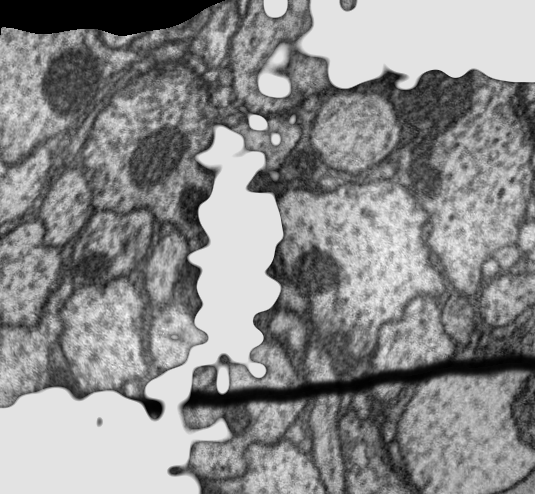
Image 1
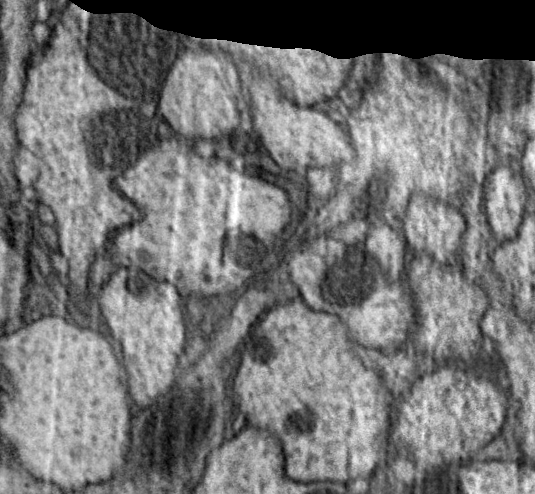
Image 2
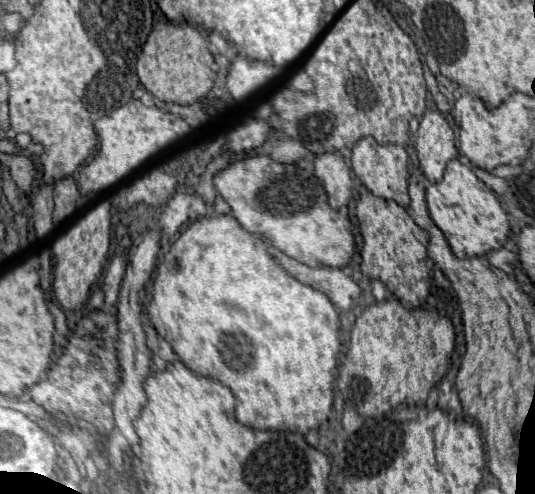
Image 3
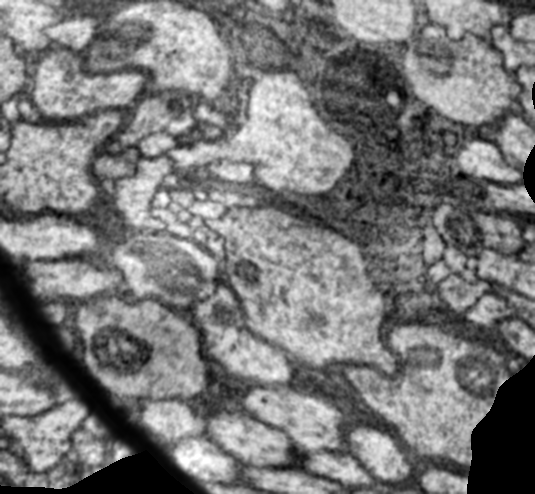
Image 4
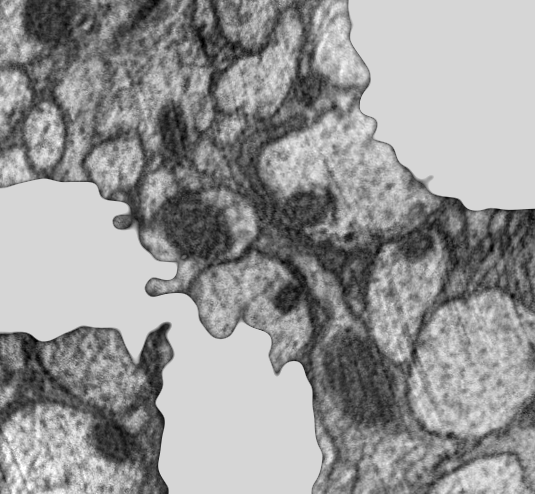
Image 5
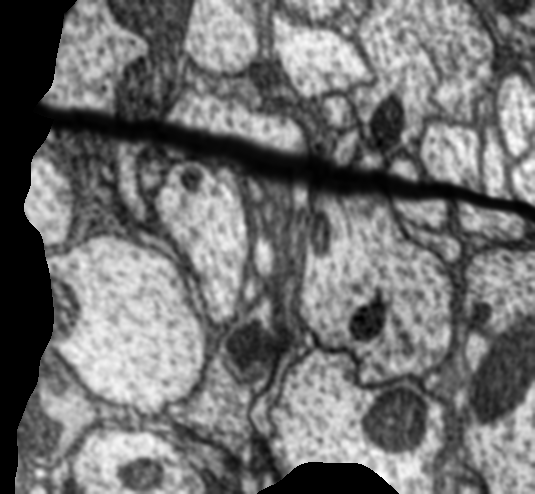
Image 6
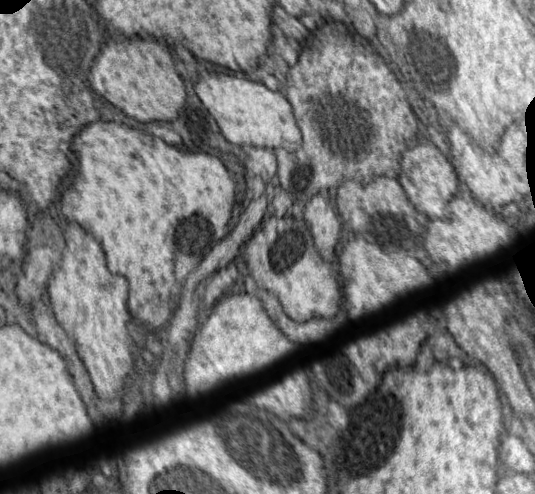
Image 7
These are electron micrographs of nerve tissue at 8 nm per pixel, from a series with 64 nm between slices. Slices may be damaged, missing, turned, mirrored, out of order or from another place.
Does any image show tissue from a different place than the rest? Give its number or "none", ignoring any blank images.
4

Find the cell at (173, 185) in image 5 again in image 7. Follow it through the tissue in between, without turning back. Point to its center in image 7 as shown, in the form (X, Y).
(319, 216)

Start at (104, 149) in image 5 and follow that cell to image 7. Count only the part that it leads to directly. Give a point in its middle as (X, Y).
(382, 216)

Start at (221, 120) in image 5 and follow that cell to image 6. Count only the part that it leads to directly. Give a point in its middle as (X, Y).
(337, 111)

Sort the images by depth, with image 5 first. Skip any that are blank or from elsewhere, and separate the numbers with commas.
5, 2, 6, 3, 1, 7

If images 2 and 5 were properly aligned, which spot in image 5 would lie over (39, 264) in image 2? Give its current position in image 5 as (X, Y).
(518, 223)

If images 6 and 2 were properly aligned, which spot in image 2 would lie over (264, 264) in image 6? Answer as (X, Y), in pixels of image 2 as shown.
(197, 357)

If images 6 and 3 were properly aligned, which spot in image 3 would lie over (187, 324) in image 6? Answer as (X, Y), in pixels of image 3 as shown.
(35, 309)

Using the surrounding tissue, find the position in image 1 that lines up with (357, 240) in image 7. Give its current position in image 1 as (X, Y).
(124, 288)

